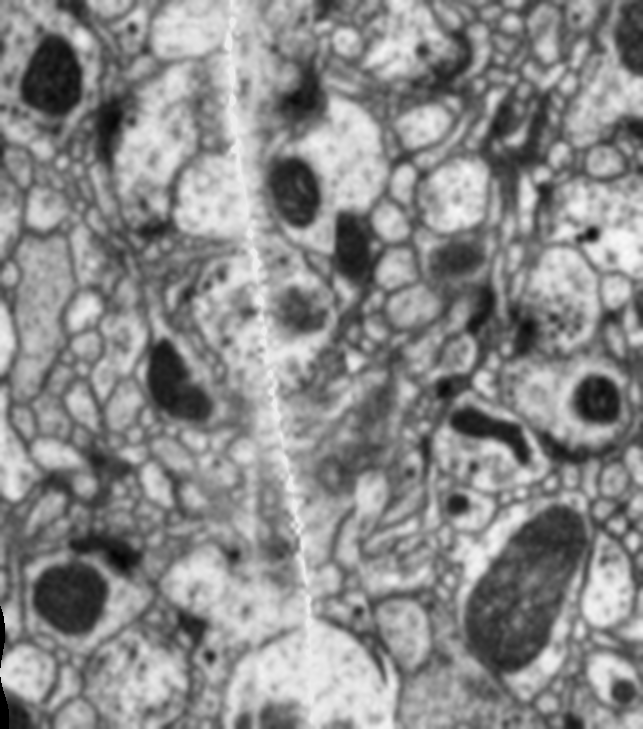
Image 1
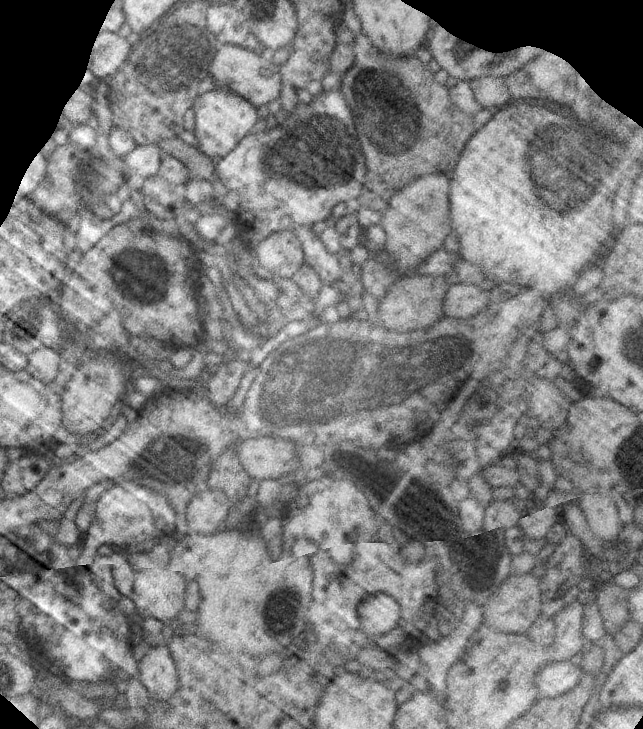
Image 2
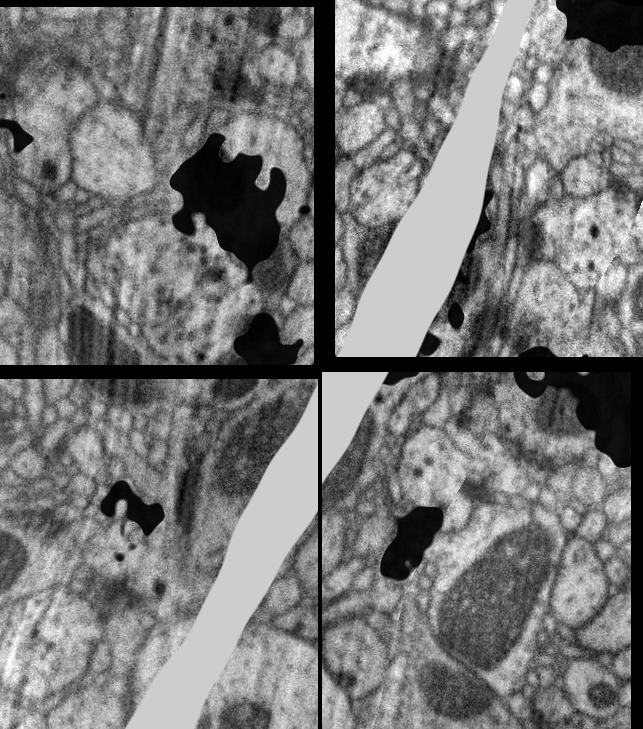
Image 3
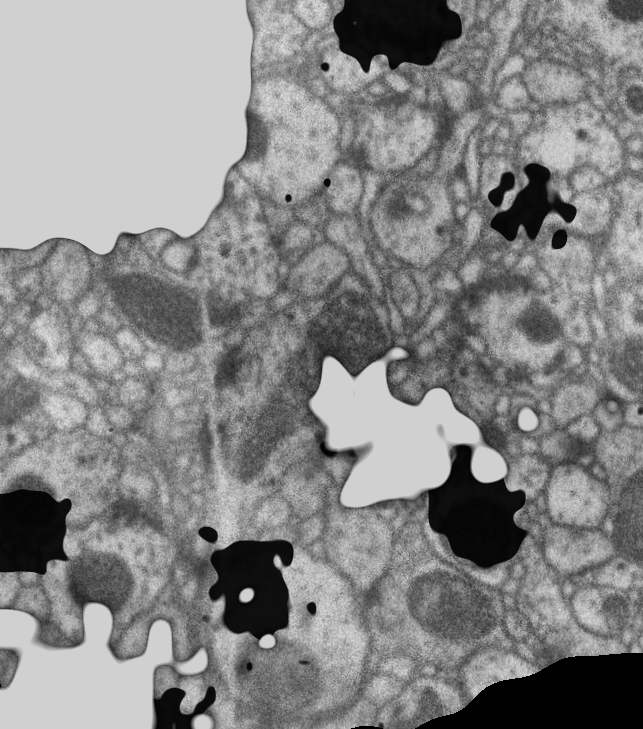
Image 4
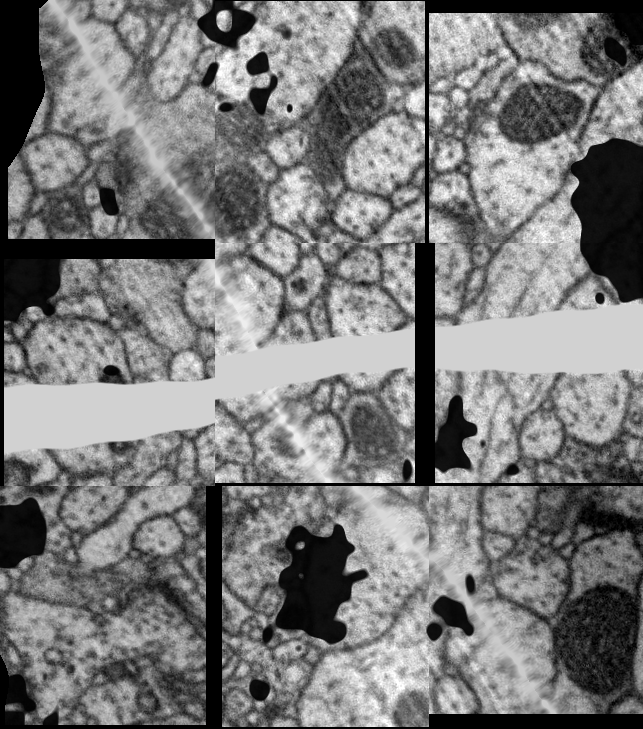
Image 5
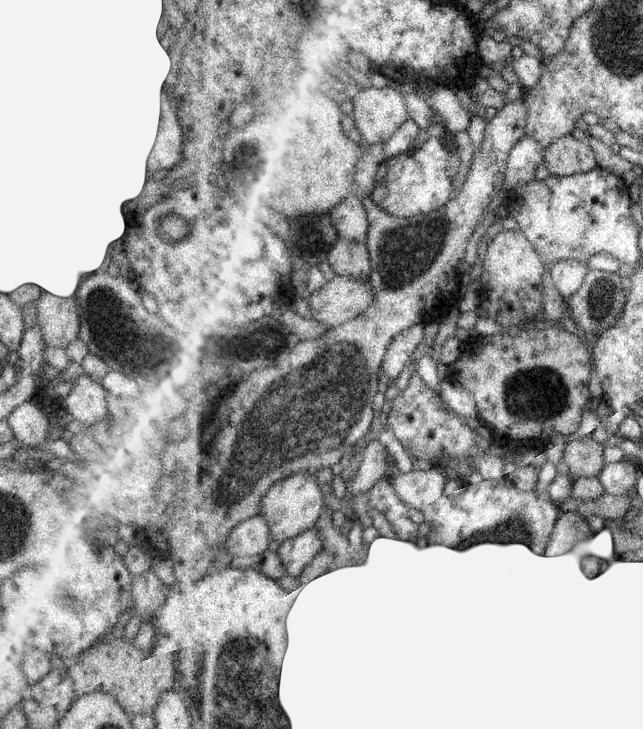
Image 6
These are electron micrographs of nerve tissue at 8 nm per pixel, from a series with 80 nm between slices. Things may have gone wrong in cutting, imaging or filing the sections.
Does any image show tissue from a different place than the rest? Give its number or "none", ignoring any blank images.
5

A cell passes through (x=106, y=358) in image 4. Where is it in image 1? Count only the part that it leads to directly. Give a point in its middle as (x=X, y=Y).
(x=157, y=486)

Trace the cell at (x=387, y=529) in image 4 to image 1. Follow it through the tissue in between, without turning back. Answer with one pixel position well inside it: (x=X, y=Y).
(x=406, y=626)

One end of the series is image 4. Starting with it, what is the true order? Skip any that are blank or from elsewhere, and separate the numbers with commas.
4, 2, 6, 3, 1

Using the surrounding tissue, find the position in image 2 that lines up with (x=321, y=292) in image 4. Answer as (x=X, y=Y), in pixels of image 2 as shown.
(x=291, y=439)

